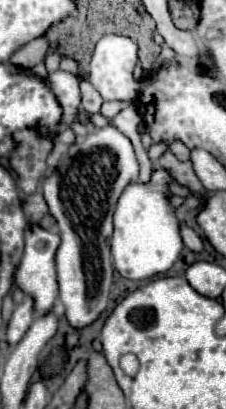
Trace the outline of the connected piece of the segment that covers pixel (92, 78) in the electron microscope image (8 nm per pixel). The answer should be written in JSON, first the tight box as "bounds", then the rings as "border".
{"bounds":[88,35,140,103],"border":[[[104,35],[94,49],[94,55],[88,65],[88,81],[92,87],[102,95],[104,101],[124,101],[124,103],[136,103],[140,95],[140,81],[134,79],[134,67],[138,63],[136,55],[138,47],[132,39],[122,35]]]}

